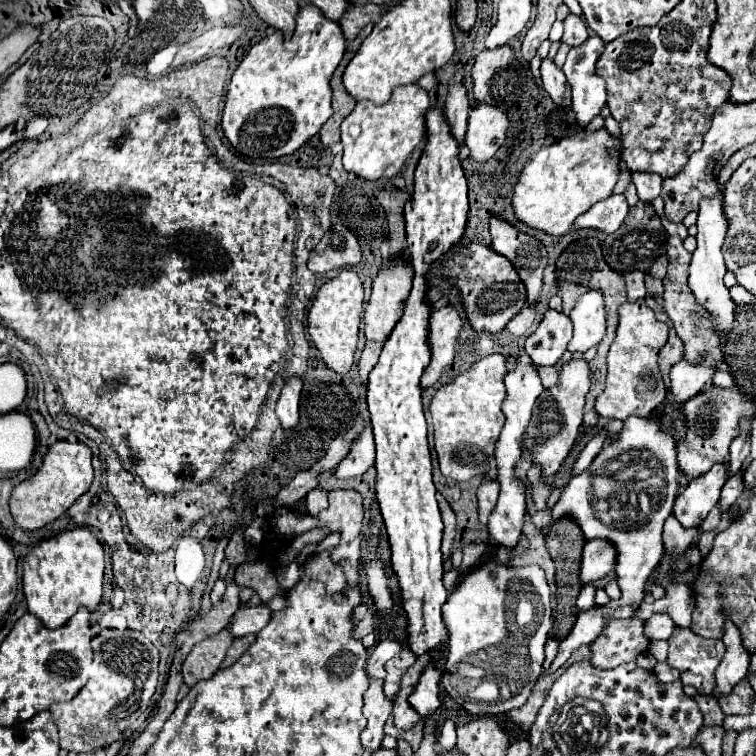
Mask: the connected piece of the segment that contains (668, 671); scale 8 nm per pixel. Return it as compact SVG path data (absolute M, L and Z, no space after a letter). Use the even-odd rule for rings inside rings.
M656 664L654 674L656 674L662 682L674 682L676 678L680 678L680 672L674 670L674 668L670 668L668 664Z

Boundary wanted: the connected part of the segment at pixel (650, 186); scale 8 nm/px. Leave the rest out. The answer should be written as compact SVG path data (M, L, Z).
M634 172L632 182L638 188L638 198L644 202L652 202L660 194L662 178L652 174L652 172Z

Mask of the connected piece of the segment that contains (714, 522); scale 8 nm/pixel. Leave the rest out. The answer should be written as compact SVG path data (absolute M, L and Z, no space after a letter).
M716 506L708 516L706 516L706 520L700 524L700 528L702 528L702 532L710 532L710 530L714 530L716 526L718 526L718 522L720 522L720 506Z

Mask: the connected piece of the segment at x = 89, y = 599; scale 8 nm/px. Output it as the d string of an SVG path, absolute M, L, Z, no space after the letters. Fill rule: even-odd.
M88 528L64 530L48 540L42 540L34 546L32 556L38 558L38 568L32 570L28 562L24 562L24 596L28 612L34 614L44 626L64 626L80 606L88 608L90 612L98 608L104 582L104 550Z

